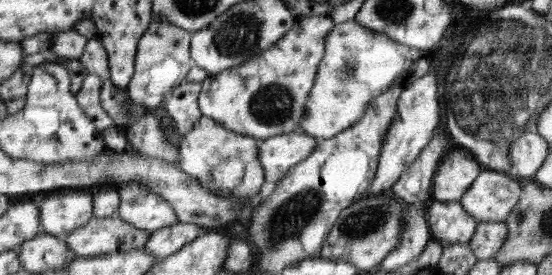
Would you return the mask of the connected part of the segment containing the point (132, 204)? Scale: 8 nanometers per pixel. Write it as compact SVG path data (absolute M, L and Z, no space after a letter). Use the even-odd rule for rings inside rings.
M128 182L118 186L117 190L120 206L116 215L138 229L152 233L179 221L173 205L149 191L147 185Z

